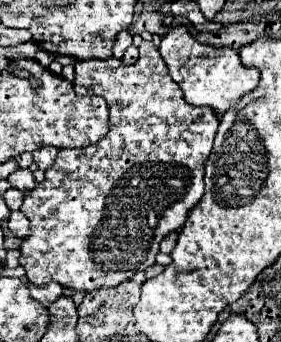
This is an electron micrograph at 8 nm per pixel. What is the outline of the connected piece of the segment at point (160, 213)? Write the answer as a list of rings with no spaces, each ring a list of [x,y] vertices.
[[[143,42],[139,46],[139,60],[131,66],[125,66],[121,60],[117,58],[109,58],[109,60],[79,60],[75,64],[75,92],[79,96],[91,96],[97,94],[101,98],[107,100],[109,104],[109,132],[105,134],[105,138],[101,138],[97,144],[91,144],[87,148],[73,148],[73,150],[59,150],[55,166],[49,168],[45,172],[45,180],[41,184],[37,184],[23,200],[21,212],[29,218],[31,222],[31,236],[27,240],[23,240],[21,244],[21,258],[19,264],[27,270],[27,280],[35,286],[43,286],[49,282],[59,282],[63,288],[73,288],[73,290],[83,290],[83,292],[93,292],[99,288],[113,288],[125,280],[129,280],[135,272],[141,272],[149,266],[155,264],[155,256],[159,252],[159,244],[161,238],[165,238],[169,232],[175,232],[179,228],[183,228],[187,214],[191,208],[195,208],[195,204],[201,200],[203,196],[203,172],[205,172],[205,162],[209,158],[209,152],[213,148],[213,140],[215,140],[215,132],[219,126],[219,118],[211,108],[205,106],[191,106],[183,100],[183,92],[179,88],[177,82],[173,82],[173,78],[169,76],[169,70],[163,62],[163,58],[159,56],[157,48],[153,46],[153,42]]]

